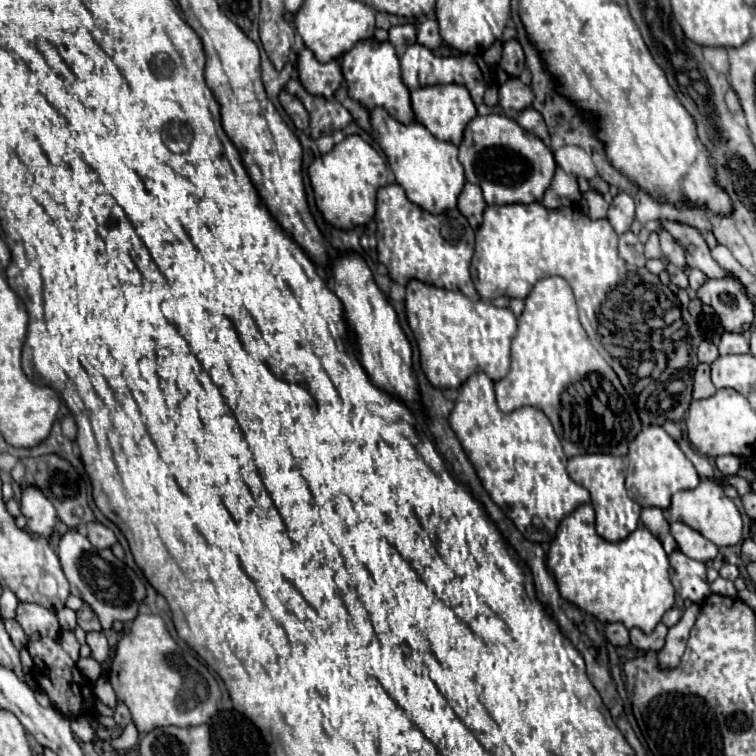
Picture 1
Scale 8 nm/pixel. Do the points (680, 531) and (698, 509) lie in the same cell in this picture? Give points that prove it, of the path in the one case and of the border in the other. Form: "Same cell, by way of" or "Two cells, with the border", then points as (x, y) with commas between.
Two cells, with the border (682, 522), (690, 526), (690, 528), (696, 530), (696, 532), (701, 532), (704, 538), (711, 540), (712, 544), (715, 544), (720, 549)

